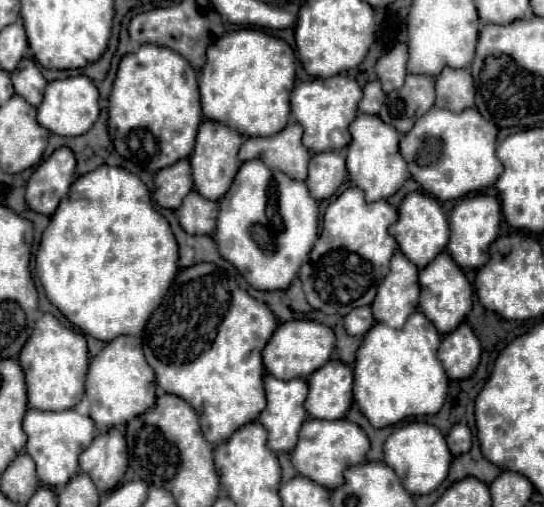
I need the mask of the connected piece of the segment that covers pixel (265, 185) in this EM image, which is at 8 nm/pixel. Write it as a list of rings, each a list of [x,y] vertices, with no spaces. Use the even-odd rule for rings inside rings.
[[[260,159],[242,163],[230,191],[220,199],[220,213],[218,213],[214,241],[218,243],[218,251],[224,259],[232,263],[244,275],[244,279],[258,291],[288,289],[290,283],[298,277],[300,265],[310,259],[310,251],[316,237],[318,237],[318,203],[316,199],[310,197],[306,183],[286,177],[282,171],[270,171]],[[254,225],[262,225],[264,229],[268,229],[268,235],[272,235],[274,241],[274,249],[264,251],[256,243]]]

